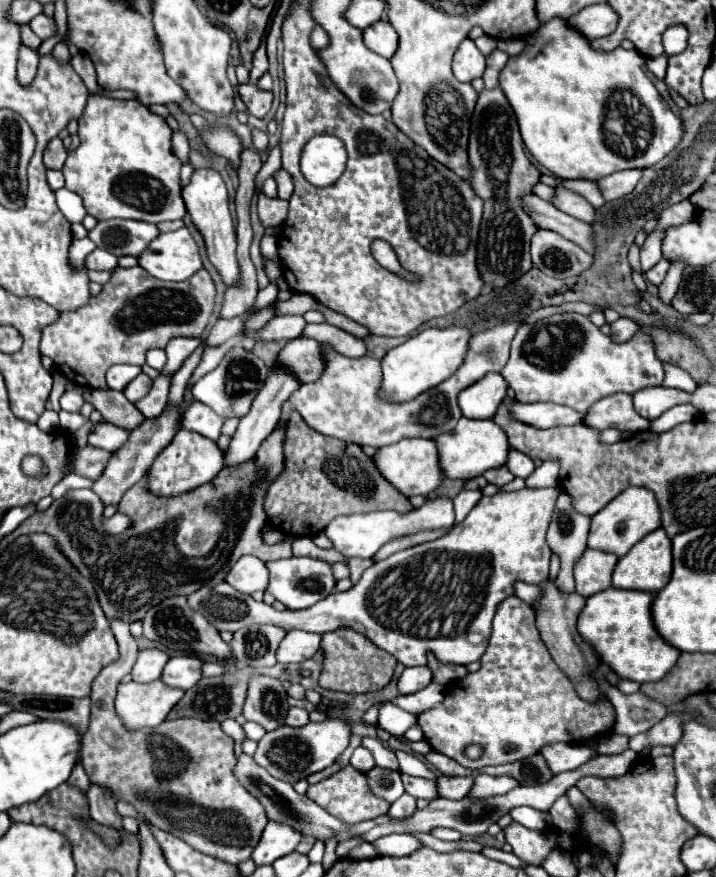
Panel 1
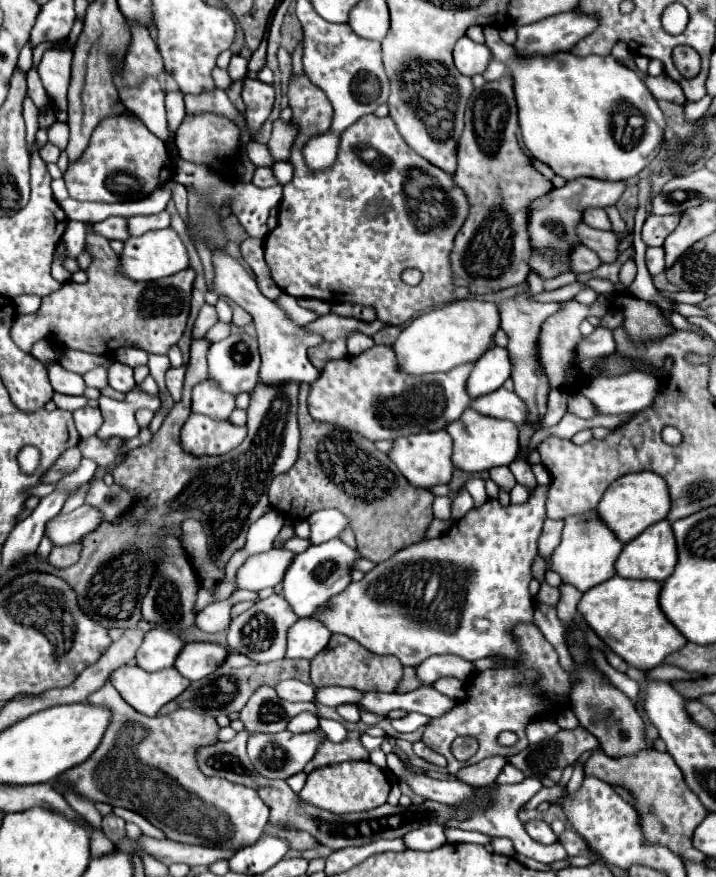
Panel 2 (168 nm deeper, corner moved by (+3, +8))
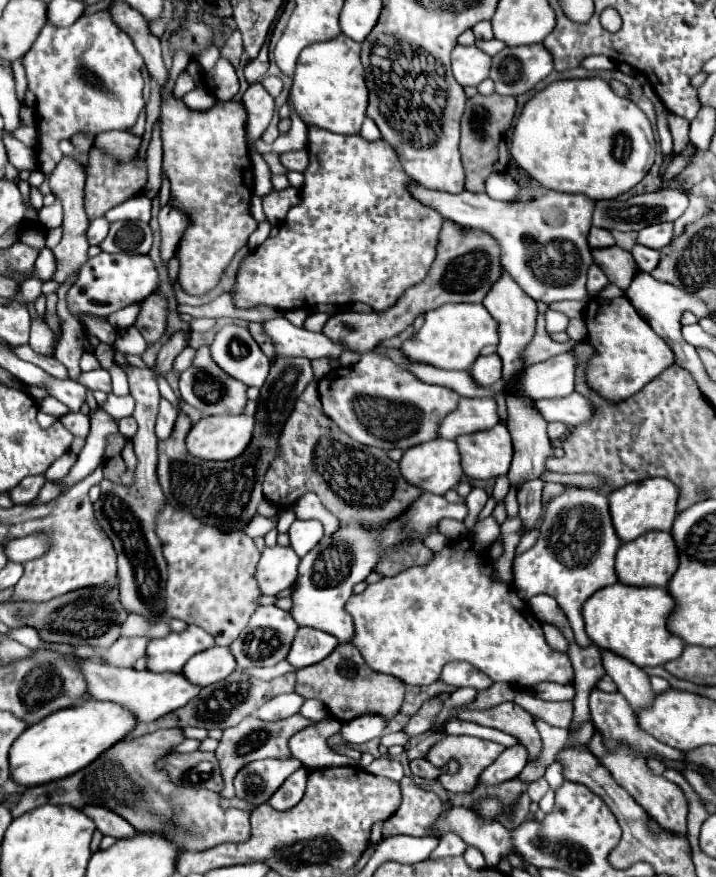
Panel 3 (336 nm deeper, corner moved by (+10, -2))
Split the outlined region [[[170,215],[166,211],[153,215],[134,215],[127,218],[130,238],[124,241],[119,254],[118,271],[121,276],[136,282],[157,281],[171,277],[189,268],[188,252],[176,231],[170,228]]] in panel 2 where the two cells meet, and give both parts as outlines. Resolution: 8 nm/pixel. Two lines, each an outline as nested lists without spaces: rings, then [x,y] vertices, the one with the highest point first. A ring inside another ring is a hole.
[[[166,211],[153,215],[134,215],[127,218],[129,235],[139,237],[140,234],[169,227],[170,215]]]
[[[170,226],[140,234],[139,237],[130,236],[123,244],[124,249],[119,254],[118,271],[128,280],[136,282],[157,281],[189,268],[189,257],[185,245]]]

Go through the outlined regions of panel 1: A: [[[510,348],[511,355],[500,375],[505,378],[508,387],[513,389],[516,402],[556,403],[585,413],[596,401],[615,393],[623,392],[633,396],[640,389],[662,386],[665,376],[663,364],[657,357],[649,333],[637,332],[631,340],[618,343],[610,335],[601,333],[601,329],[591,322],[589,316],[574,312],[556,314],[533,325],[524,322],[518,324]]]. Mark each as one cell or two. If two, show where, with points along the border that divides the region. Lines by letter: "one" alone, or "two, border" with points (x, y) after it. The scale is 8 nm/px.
A: one

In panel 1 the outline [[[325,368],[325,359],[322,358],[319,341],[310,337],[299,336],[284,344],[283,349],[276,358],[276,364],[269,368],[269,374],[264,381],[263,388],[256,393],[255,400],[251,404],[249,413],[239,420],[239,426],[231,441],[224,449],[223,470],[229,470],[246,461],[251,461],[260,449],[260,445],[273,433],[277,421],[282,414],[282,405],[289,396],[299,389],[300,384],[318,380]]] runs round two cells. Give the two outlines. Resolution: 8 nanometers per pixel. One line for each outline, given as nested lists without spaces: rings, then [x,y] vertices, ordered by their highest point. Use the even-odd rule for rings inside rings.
[[[299,336],[284,344],[275,365],[294,374],[302,384],[318,380],[325,368],[325,359],[319,341]]]
[[[276,365],[269,368],[269,374],[264,381],[263,388],[256,393],[255,400],[251,404],[249,413],[239,420],[239,426],[235,434],[231,436],[231,441],[227,448],[224,449],[224,467],[223,470],[229,470],[246,461],[251,461],[260,449],[260,445],[265,439],[273,433],[277,426],[277,421],[282,414],[282,405],[289,399],[289,396],[299,389],[300,382],[294,374],[289,374],[287,370]]]

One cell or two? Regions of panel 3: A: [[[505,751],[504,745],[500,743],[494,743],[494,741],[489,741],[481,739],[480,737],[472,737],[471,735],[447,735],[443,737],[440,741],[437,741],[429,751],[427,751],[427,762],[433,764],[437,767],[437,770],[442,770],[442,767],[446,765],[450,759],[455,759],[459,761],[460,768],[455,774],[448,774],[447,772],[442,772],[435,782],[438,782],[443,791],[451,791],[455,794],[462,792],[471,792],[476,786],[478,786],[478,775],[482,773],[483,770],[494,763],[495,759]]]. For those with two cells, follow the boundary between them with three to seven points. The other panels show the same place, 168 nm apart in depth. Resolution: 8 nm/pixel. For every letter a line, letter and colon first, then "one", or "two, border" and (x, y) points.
A: one

